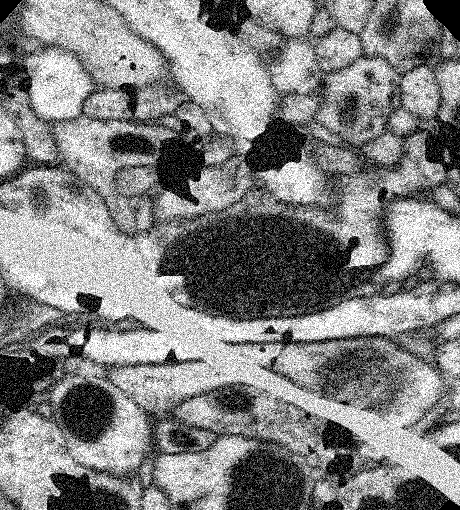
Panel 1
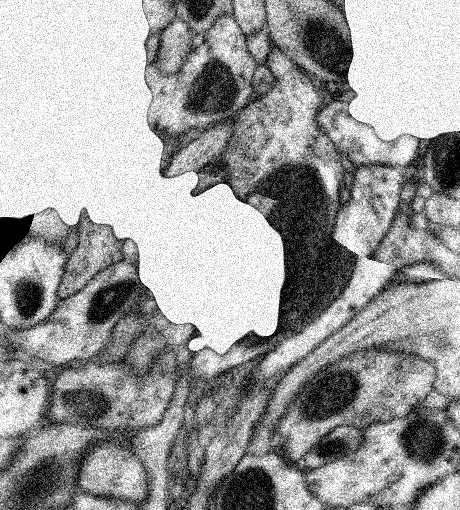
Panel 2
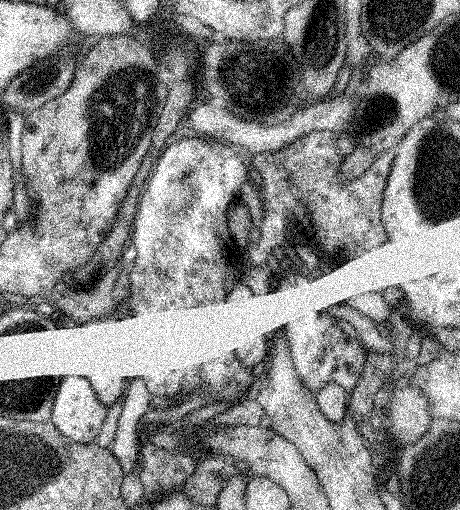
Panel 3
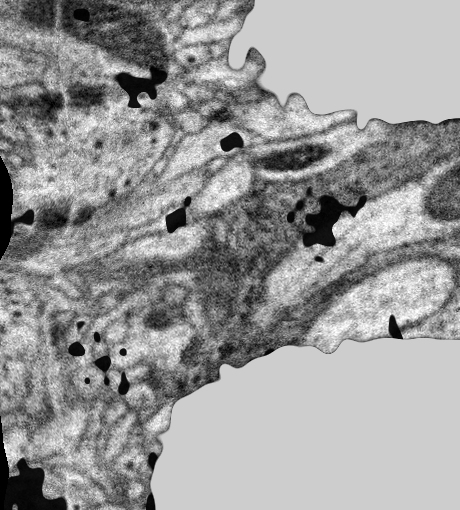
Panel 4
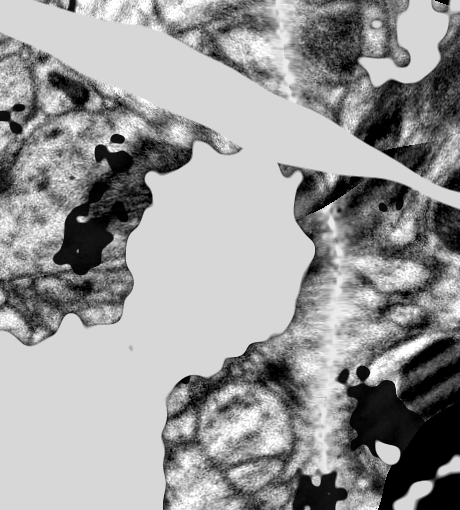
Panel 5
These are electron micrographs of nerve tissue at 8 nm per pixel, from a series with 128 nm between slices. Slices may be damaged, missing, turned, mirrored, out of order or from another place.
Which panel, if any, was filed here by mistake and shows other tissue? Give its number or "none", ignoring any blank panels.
4

